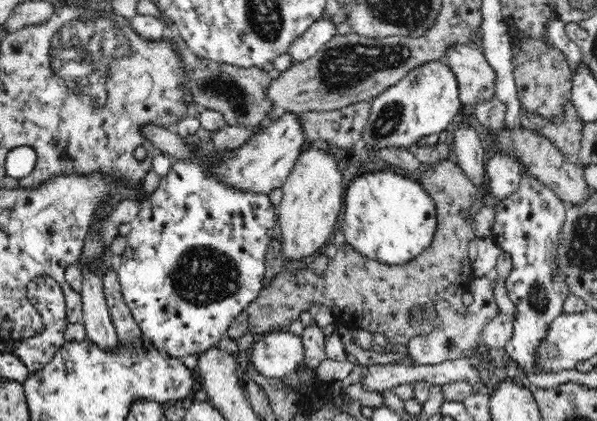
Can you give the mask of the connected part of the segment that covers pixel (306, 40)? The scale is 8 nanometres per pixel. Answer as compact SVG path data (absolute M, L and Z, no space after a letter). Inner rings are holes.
M325 17L313 22L312 26L292 42L287 50L292 65L312 58L336 34L336 26Z

